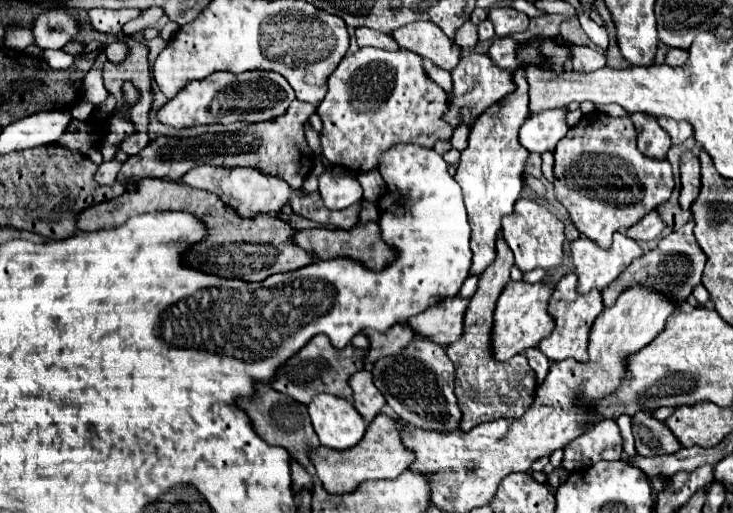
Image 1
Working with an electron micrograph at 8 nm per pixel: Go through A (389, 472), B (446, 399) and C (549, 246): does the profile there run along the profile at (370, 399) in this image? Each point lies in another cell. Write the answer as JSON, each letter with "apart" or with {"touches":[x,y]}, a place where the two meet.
{"A":{"touches":[374,417]},"B":{"touches":[378,389]},"C":"apart"}

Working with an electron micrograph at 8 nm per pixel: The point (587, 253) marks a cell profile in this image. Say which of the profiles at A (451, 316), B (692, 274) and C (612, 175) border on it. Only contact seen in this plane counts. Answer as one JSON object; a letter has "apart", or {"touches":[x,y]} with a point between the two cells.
{"A":"apart","B":{"touches":[621,272]},"C":{"touches":[598,245]}}

